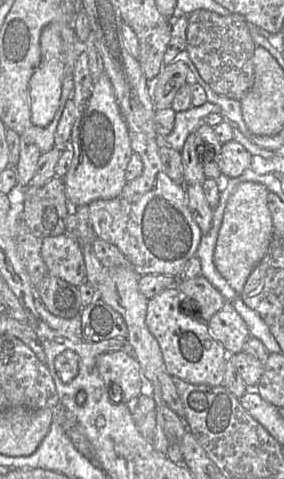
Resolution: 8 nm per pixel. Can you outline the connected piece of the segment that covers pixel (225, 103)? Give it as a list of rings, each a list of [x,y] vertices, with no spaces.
[[[186,50],[181,52],[176,59],[183,59],[183,58],[187,61],[187,63],[189,64],[188,67],[191,70],[190,81],[195,81],[199,85],[201,85],[206,92],[207,100],[211,103],[214,103],[220,106],[221,114],[224,117],[224,120],[227,120],[228,122],[235,122],[238,128],[240,129],[240,131],[243,133],[243,135],[251,141],[250,133],[252,132],[248,129],[244,121],[244,118],[242,115],[241,102],[239,100],[230,99],[215,93],[208,85],[208,83],[206,83],[202,79],[196,66],[191,61]]]

